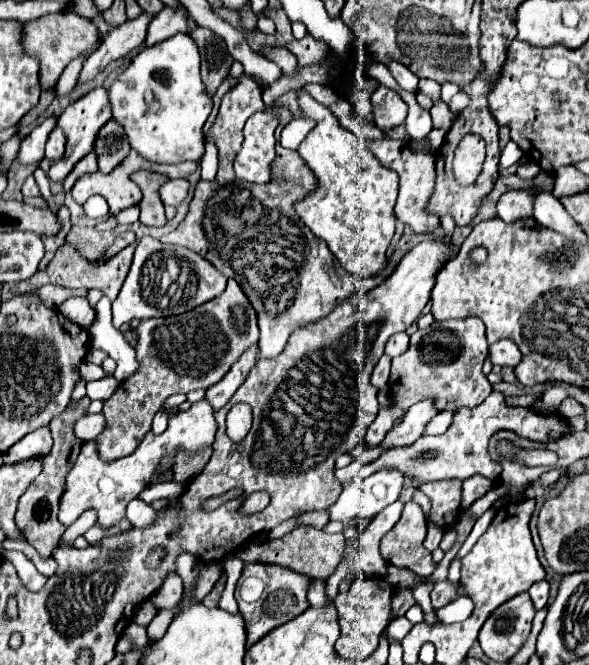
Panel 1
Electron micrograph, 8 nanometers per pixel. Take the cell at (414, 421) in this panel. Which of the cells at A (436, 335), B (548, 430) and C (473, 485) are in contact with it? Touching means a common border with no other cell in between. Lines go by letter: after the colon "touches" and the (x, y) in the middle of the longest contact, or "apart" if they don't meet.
A: touches (426, 397)
B: touches (405, 446)
C: apart

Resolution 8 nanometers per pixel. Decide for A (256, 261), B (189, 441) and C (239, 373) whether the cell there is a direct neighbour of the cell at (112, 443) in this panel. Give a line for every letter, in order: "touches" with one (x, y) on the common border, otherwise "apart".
A: touches (249, 303)
B: touches (119, 458)
C: touches (231, 366)

